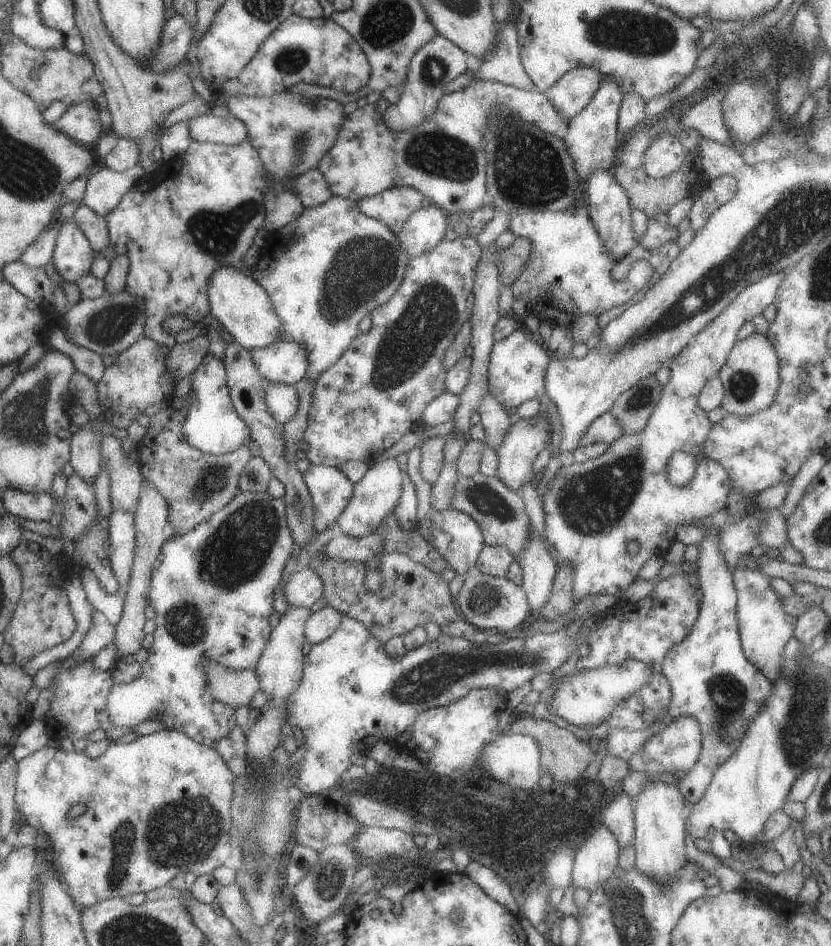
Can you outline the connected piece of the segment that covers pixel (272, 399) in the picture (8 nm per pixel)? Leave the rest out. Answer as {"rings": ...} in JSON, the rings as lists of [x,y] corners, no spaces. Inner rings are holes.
{"rings":[[[268,382],[265,387],[264,401],[269,414],[284,425],[299,408],[299,399],[294,385]]]}

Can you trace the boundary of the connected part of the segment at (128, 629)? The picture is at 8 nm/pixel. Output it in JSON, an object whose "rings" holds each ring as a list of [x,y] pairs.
{"rings":[[[143,480],[133,516],[134,557],[132,558],[129,580],[124,594],[121,616],[114,626],[114,639],[111,642],[116,648],[116,658],[123,658],[127,654],[134,654],[143,646],[141,641],[144,633],[141,629],[146,621],[144,608],[147,605],[146,594],[150,585],[150,572],[161,545],[172,534],[171,530],[168,529],[167,505],[164,498],[157,494],[157,491],[149,483]]]}

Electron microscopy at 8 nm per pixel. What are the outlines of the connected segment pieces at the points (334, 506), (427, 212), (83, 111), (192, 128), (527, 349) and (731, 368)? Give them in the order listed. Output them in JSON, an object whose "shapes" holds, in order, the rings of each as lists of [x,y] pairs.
{"shapes":[[[[310,464],[302,473],[312,506],[312,532],[316,535],[335,524],[347,506],[354,484],[337,467]]],[[[437,204],[421,207],[412,212],[402,227],[396,232],[396,237],[406,258],[416,257],[431,250],[446,231],[446,216]]],[[[94,101],[73,103],[50,125],[79,146],[85,147],[94,143],[104,131],[98,119],[98,111]]],[[[212,113],[188,120],[188,135],[192,141],[236,145],[246,139],[243,122],[229,114],[218,117]]],[[[527,329],[514,330],[501,340],[492,343],[488,358],[488,390],[494,395],[508,415],[515,413],[521,402],[539,399],[544,394],[544,370],[551,356],[545,343]]],[[[754,332],[745,339],[737,341],[716,374],[724,390],[719,406],[726,414],[735,413],[741,416],[768,407],[774,399],[779,384],[777,363],[774,348],[765,335]]]]}

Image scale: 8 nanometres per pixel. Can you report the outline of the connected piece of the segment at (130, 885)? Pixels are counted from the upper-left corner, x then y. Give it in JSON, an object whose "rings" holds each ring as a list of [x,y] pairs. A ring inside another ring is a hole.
{"rings":[[[162,729],[160,731],[138,736],[127,744],[109,743],[109,746],[94,759],[89,758],[83,751],[64,752],[45,745],[39,750],[25,755],[16,761],[16,780],[14,782],[14,805],[17,812],[25,818],[27,825],[43,831],[50,840],[51,850],[55,853],[57,871],[61,872],[61,879],[65,885],[67,894],[77,908],[84,909],[97,901],[111,897],[128,898],[136,892],[147,891],[167,884],[171,878],[180,872],[190,872],[196,877],[210,873],[214,868],[223,865],[227,856],[234,850],[230,842],[230,819],[232,813],[231,802],[233,800],[232,782],[234,774],[221,759],[214,748],[195,742],[192,738],[185,736],[182,732],[173,729]],[[75,804],[83,804],[85,810],[79,816],[72,819],[65,818],[67,810]]]}

